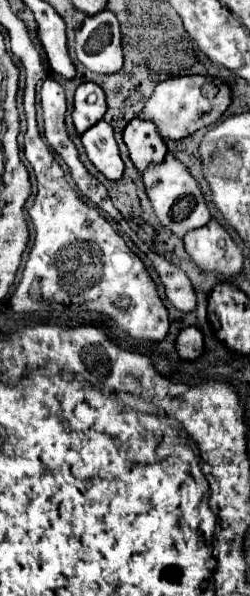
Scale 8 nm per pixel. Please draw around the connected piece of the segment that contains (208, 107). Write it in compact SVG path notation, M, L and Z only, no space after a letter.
M207 75L173 77L155 87L153 95L147 99L139 117L145 121L153 121L157 125L159 135L165 141L169 139L177 141L187 135L193 135L195 131L207 125L213 125L225 113L229 103L231 103L229 87L215 77L207 77Z

